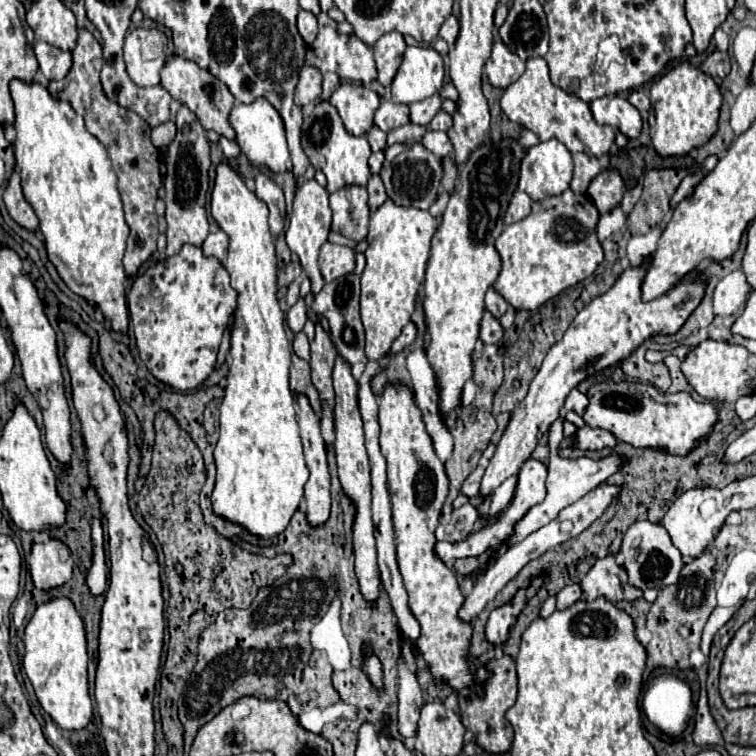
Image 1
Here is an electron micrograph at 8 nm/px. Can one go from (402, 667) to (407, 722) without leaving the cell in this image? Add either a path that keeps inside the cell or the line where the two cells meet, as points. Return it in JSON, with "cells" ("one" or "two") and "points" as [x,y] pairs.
{"cells":"one","points":[[406,721]]}

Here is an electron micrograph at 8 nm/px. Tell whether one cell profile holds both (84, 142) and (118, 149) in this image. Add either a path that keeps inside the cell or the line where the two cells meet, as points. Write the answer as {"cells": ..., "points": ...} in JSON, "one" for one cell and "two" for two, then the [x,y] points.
{"cells":"two","points":[[71,105],[75,113],[84,119],[87,131],[97,137],[105,146],[105,149],[107,149],[118,179],[118,189]]}

